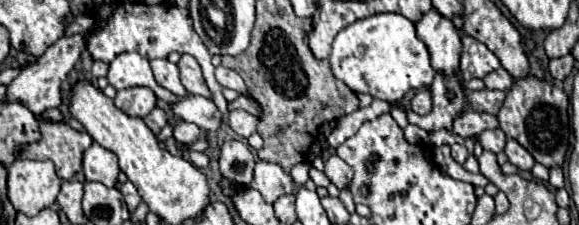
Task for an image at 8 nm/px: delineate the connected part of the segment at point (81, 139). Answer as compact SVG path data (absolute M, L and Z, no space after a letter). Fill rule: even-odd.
M41 122L43 138L31 146L25 146L19 158L33 160L51 160L57 168L59 178L71 180L83 170L81 158L83 152L91 146L91 136L87 132L77 132L69 124Z

